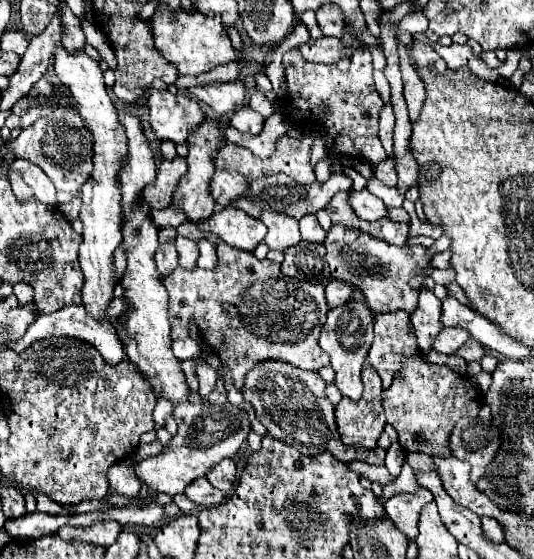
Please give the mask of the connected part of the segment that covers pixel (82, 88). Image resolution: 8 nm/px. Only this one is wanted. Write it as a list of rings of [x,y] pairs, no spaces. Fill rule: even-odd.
[[[63,46],[57,48],[55,54],[55,74],[63,82],[63,86],[71,92],[89,132],[93,134],[93,176],[83,186],[83,206],[81,206],[81,222],[83,222],[83,242],[79,246],[79,264],[85,274],[83,284],[83,306],[93,318],[109,318],[107,308],[113,300],[113,288],[119,284],[119,276],[113,266],[113,252],[123,242],[121,234],[121,216],[123,210],[119,206],[119,182],[115,182],[115,174],[119,174],[119,166],[123,158],[127,158],[127,136],[123,134],[123,126],[119,126],[117,108],[111,102],[103,78],[103,70],[99,62],[89,58],[87,54],[69,54]]]

